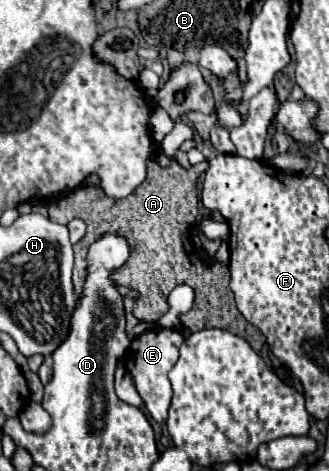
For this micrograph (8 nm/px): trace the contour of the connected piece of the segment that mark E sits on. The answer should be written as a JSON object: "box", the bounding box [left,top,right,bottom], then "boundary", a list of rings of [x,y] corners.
{"box":[126,329,182,423],"boundary":[[[150,329],[146,333],[142,333],[140,337],[136,337],[126,353],[126,361],[128,361],[128,371],[132,375],[132,381],[140,393],[140,397],[144,399],[146,411],[152,415],[154,421],[164,423],[166,421],[166,413],[170,407],[170,397],[172,397],[172,389],[170,389],[170,381],[168,381],[168,371],[174,367],[174,363],[178,361],[178,349],[182,345],[182,335],[174,329]]]}

